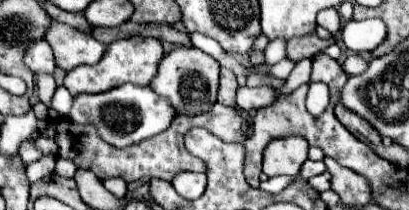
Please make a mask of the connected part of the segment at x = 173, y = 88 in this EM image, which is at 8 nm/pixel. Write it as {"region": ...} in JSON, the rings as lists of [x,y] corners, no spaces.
{"region":[[[179,47],[167,53],[157,69],[157,75],[151,81],[151,87],[167,97],[181,115],[199,115],[211,109],[217,101],[217,83],[219,83],[219,63],[203,53],[197,47]]]}

